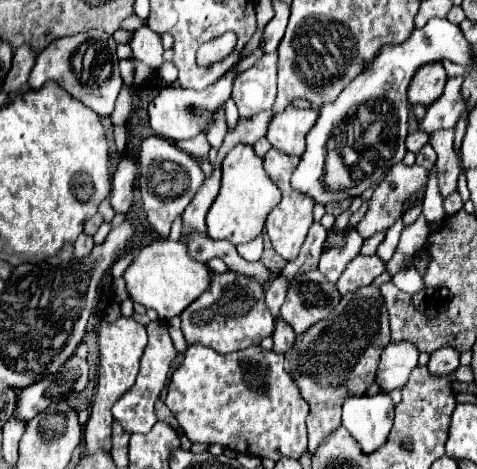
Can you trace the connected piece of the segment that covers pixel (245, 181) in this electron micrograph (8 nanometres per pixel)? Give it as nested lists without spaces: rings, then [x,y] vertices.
[[[235,146],[223,160],[223,180],[215,202],[207,212],[207,234],[217,240],[229,240],[233,244],[251,242],[265,230],[265,218],[273,206],[281,202],[281,190],[265,174],[263,158],[255,154],[253,146]]]

